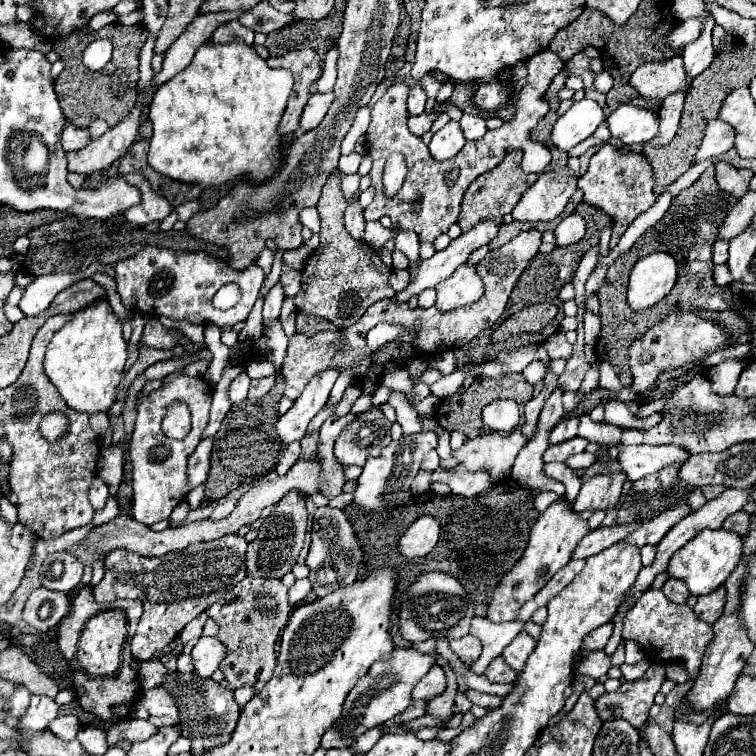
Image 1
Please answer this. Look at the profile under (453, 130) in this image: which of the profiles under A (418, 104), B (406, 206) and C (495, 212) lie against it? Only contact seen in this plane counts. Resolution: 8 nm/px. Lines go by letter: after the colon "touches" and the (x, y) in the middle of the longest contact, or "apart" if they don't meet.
A: apart
B: touches (448, 158)
C: apart

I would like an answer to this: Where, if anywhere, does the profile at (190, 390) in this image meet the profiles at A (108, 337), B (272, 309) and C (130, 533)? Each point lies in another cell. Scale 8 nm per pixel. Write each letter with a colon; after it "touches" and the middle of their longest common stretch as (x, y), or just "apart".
A: apart
B: apart
C: touches (139, 521)

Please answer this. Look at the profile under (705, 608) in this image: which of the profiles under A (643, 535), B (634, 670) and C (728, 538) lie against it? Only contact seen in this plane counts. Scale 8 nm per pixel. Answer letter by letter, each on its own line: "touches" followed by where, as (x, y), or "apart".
A: apart
B: apart
C: touches (710, 592)

